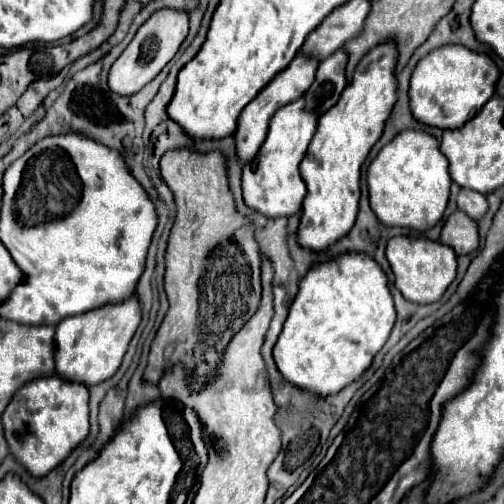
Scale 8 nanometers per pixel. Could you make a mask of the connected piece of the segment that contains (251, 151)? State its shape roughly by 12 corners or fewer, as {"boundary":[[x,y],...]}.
{"boundary":[[295,57],[241,111],[235,151],[257,155],[277,109],[303,97],[317,61]]}

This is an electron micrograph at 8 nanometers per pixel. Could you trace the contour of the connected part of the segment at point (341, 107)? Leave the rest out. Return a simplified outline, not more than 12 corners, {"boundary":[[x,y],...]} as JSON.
{"boundary":[[393,43],[371,49],[299,165],[297,243],[327,251],[395,105]]}

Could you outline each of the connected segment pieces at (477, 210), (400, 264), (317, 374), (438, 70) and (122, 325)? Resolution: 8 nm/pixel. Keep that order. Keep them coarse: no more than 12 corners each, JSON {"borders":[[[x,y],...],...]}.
{"borders":[[[461,189],[457,209],[479,221],[487,211],[485,195]],[[393,237],[395,287],[419,305],[439,301],[457,275],[453,249]],[[345,253],[299,283],[273,359],[329,397],[387,343],[381,267]],[[461,45],[417,63],[419,123],[455,129],[495,95],[491,57]],[[135,295],[55,333],[55,375],[113,377],[141,321]]]}

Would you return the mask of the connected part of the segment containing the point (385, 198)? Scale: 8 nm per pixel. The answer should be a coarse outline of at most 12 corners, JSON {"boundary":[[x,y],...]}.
{"boundary":[[403,131],[367,167],[383,225],[427,231],[451,177],[429,133]]}

